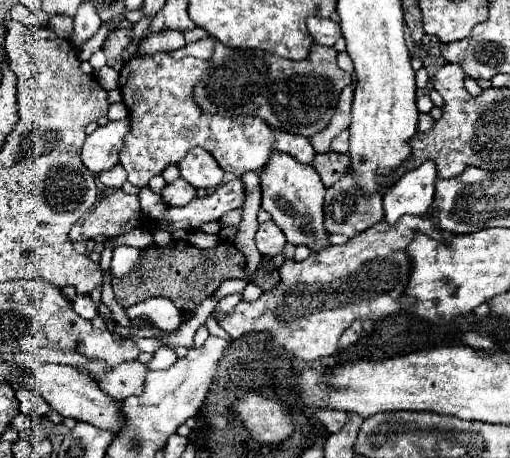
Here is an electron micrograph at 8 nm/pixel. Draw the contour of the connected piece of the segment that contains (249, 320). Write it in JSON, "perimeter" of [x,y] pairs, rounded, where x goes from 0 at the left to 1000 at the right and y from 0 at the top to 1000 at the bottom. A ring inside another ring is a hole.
{"perimeter":[[[790,469],[778,491],[743,483],[735,496],[688,517],[680,531],[637,539],[598,570],[559,566],[547,583],[551,622],[520,635],[496,662],[465,662],[461,679],[453,688],[433,688],[425,705],[453,740],[469,740],[480,727],[524,727],[527,766],[555,762],[594,793],[645,779],[657,771],[669,727],[688,714],[696,697],[724,697],[735,705],[782,679],[778,653],[790,640],[806,592],[794,539],[818,504],[861,522],[845,483]]]}

